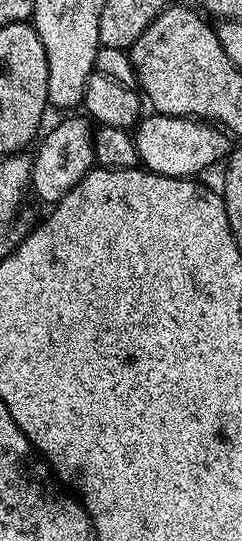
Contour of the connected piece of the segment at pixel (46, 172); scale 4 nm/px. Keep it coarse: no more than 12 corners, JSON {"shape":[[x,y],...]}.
{"shape":[[72,115],[39,137],[30,188],[57,204],[94,167],[93,125]]}

